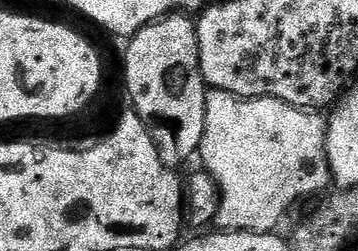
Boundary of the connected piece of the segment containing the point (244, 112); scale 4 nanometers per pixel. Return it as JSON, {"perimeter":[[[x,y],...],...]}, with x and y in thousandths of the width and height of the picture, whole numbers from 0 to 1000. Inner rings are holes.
{"perimeter":[[[587,363],[575,375],[575,502],[564,542],[564,590],[559,629],[570,653],[573,685],[598,701],[598,725],[609,733],[609,761],[620,777],[620,805],[609,829],[606,908],[645,928],[763,928],[779,904],[777,892],[799,865],[799,845],[830,809],[832,785],[877,785],[885,769],[908,773],[925,749],[927,709],[922,653],[911,629],[911,506],[916,482],[897,446],[830,434],[824,418],[807,418],[791,402],[774,402],[757,386],[704,386],[679,394],[651,386],[642,371]]]}

